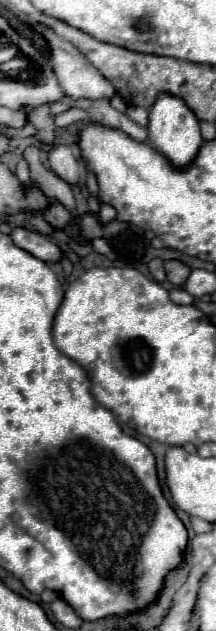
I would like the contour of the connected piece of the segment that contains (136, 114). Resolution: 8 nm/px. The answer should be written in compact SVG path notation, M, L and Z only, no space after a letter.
M129 107L127 117L141 127L147 127L147 123L149 123L149 111L143 109L143 107Z

